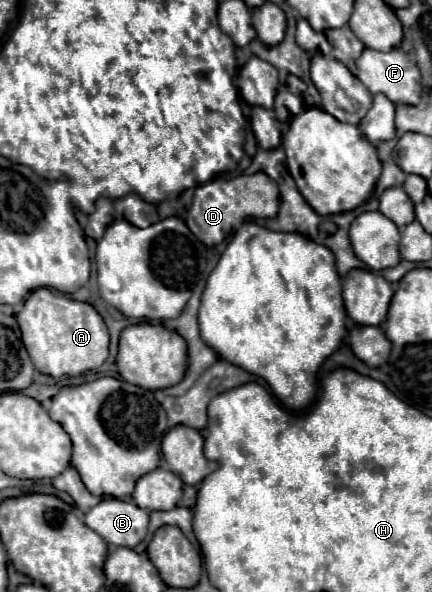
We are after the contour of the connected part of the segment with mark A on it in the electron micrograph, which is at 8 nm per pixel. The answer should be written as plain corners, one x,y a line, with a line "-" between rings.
36,289
24,301
24,309
16,319
22,331
22,343
28,349
34,367
54,379
62,375
82,375
84,371
100,367
108,357
108,329
96,309
88,303
54,295
50,289

